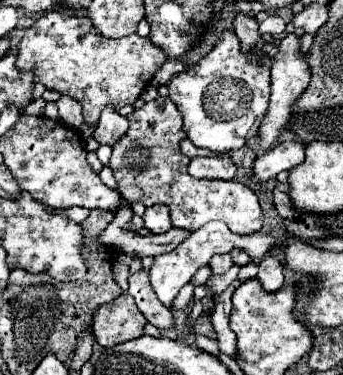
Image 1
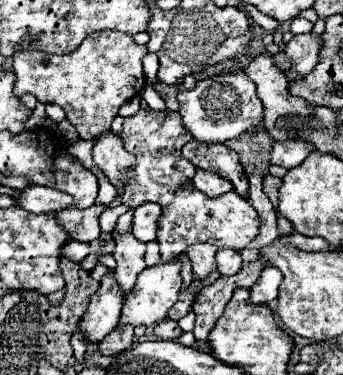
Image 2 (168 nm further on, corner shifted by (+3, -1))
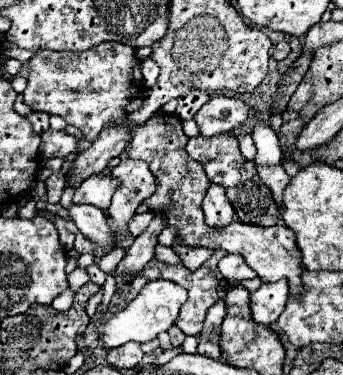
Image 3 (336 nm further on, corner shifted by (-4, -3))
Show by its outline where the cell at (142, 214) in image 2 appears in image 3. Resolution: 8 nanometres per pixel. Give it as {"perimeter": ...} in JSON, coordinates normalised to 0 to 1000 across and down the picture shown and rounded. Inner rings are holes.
{"perimeter":[[[417,565],[417,571],[394,571],[382,581],[382,597],[376,597],[376,619],[388,635],[399,635],[417,613],[429,613],[429,603],[440,597],[440,587],[452,581],[446,565]]]}

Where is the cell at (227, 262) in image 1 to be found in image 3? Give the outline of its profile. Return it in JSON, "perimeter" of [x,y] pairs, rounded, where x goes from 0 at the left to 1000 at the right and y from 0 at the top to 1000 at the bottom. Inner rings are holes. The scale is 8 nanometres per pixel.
{"perimeter":[[[504,645],[504,667],[528,683],[528,699],[557,720],[569,725],[592,699],[603,699],[621,677],[615,661],[580,661],[580,656],[539,656],[539,651],[516,651]]]}

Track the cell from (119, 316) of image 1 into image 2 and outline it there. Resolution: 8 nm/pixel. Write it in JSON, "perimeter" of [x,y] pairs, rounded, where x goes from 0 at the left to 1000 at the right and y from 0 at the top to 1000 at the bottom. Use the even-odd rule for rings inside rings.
{"perimeter":[[[350,869],[350,875],[327,880],[327,891],[315,891],[315,901],[303,901],[286,917],[286,933],[297,949],[338,949],[338,944],[385,928],[385,896],[391,896],[385,869]]]}

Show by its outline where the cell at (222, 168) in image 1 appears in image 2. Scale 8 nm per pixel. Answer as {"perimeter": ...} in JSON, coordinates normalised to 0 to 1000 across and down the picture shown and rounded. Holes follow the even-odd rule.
{"perimeter":[[[577,453],[566,469],[566,496],[595,512],[606,528],[636,528],[676,507],[676,491],[636,464],[601,464],[601,453]]]}

